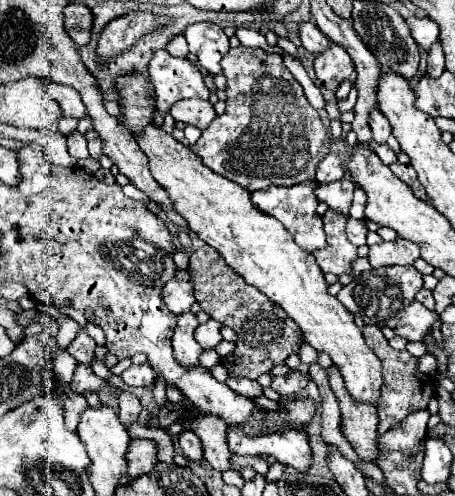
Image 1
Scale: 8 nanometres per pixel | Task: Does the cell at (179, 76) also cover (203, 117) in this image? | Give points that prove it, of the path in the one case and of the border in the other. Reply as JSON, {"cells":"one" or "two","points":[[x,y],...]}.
{"cells":"two","points":[[169,113],[169,110],[172,108],[172,105],[176,103],[176,101],[189,98],[208,100]]}

